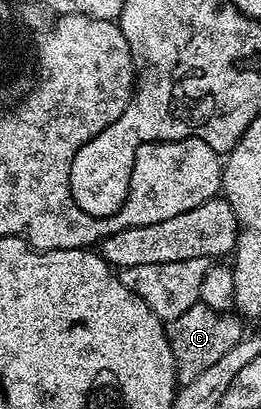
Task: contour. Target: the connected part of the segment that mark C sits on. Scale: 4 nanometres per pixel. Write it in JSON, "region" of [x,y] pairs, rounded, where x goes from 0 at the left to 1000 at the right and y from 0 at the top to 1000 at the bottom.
{"region":[[[743,743],[709,768],[636,785],[640,824],[663,856],[670,927],[690,941],[736,934],[762,914],[820,895],[939,819],[935,785],[897,760],[835,763],[782,743]]]}

